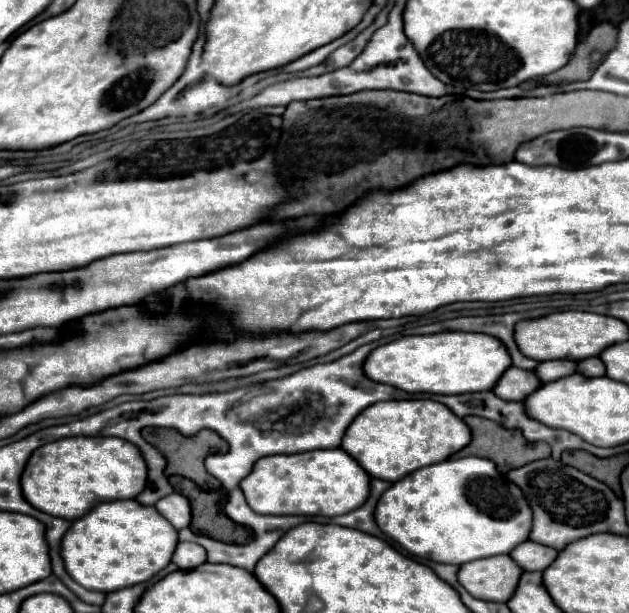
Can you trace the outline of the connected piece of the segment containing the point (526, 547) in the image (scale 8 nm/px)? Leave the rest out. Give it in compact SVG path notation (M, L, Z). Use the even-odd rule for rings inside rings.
M525 541L513 549L511 557L525 569L525 571L545 571L555 559L559 551L553 547L545 547L535 541Z

